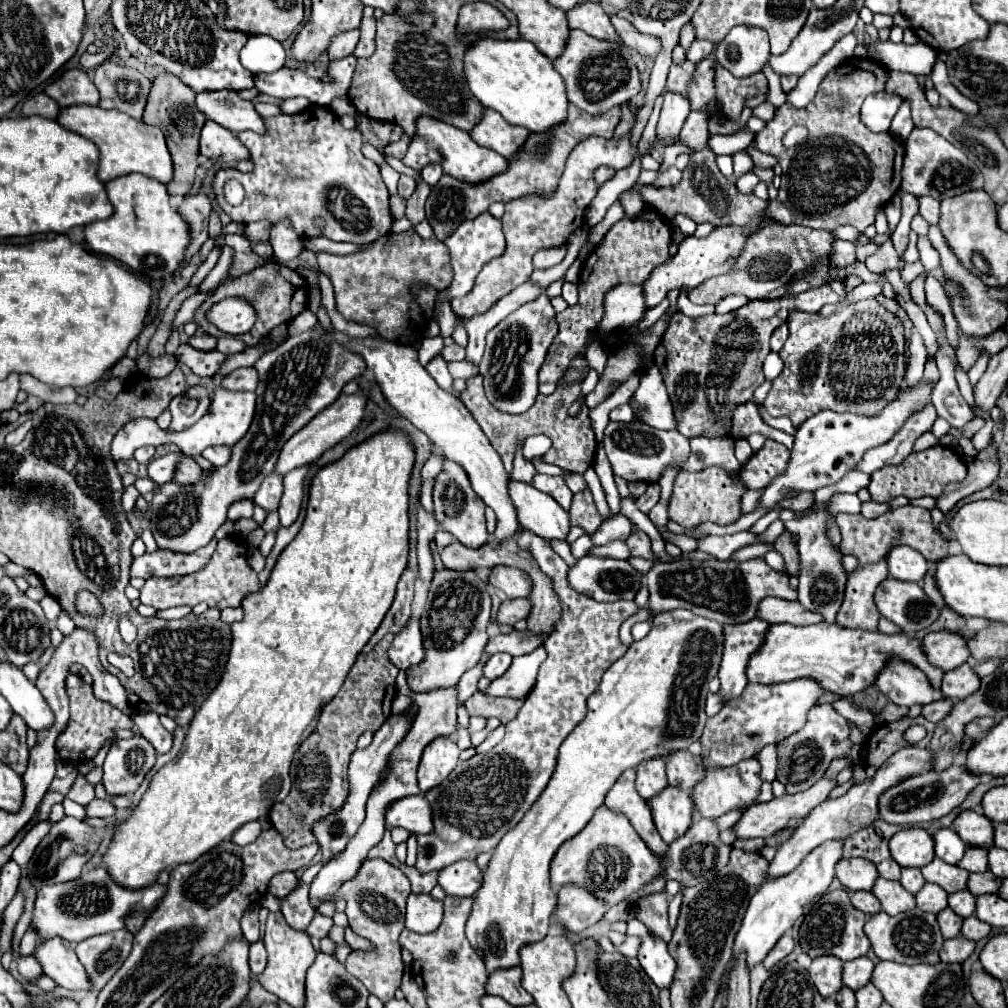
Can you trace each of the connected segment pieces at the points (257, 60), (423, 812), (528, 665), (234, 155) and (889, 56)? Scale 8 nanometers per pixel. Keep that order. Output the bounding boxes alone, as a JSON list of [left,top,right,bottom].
[[240,34,286,74],[386,794,432,834],[484,646,546,698],[200,120,250,162],[866,40,936,76]]

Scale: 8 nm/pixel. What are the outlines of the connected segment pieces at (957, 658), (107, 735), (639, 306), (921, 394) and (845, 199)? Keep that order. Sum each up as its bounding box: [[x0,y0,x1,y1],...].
[[922,630,970,672],[56,674,134,762],[600,284,648,333],[760,382,934,506],[754,58,904,232]]

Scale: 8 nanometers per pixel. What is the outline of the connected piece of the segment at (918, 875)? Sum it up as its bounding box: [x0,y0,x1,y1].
[900,868,924,894]

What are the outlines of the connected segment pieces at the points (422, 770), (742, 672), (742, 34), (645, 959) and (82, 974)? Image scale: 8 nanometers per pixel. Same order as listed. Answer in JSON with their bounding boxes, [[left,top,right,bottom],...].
[[418,736,460,794],[718,618,770,700],[716,26,770,78],[628,918,676,990],[34,938,90,990]]

